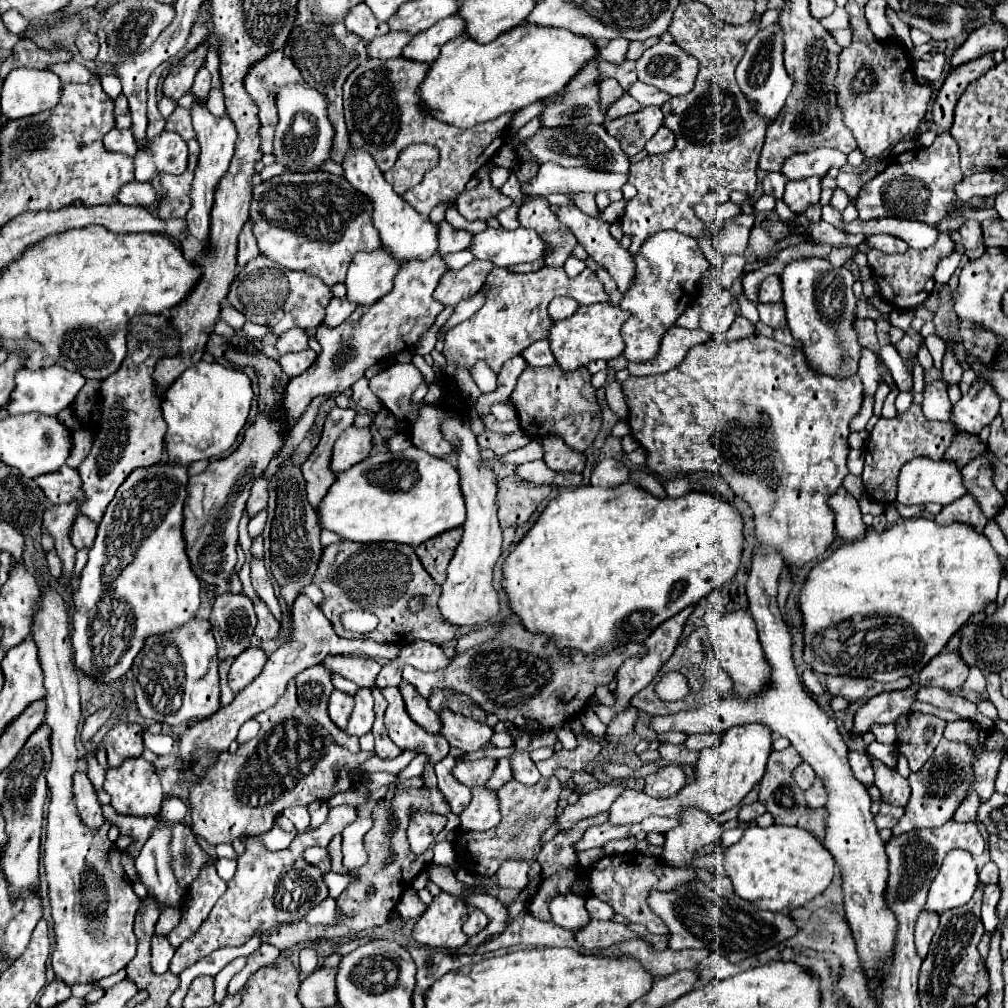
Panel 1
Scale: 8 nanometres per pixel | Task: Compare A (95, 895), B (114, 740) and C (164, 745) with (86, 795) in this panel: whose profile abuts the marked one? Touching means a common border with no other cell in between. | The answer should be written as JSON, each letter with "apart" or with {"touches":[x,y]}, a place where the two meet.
{"A":{"touches":[77,808]},"B":"apart","C":"apart"}

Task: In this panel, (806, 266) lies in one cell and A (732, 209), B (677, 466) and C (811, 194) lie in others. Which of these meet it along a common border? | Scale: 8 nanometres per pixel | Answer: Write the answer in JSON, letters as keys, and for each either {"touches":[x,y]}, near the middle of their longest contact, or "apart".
{"A":"apart","B":{"touches":[822,373]},"C":"apart"}

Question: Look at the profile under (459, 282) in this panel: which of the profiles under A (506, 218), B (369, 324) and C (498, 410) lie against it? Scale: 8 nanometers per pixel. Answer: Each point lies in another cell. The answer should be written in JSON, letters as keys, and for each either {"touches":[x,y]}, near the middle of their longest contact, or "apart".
{"A":"apart","B":{"touches":[435,289]},"C":"apart"}

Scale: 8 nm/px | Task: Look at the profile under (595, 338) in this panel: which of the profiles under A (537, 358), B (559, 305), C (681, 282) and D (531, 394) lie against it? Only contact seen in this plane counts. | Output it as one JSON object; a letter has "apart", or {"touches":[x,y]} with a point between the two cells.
{"A":{"touches":[551,350]},"B":{"touches":[568,316]},"C":{"touches":[622,326]},"D":{"touches":[569,371]}}

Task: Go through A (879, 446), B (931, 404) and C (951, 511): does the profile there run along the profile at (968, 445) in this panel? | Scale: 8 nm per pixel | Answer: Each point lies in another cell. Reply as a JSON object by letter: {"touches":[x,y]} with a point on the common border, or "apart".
{"A":{"touches":[950,444]},"B":"apart","C":"apart"}

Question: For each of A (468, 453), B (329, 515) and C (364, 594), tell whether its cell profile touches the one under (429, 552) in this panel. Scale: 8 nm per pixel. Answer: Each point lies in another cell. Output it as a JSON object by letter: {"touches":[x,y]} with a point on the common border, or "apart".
{"A":{"touches":[453,554]},"B":{"touches":[437,535]},"C":{"touches":[425,569]}}

